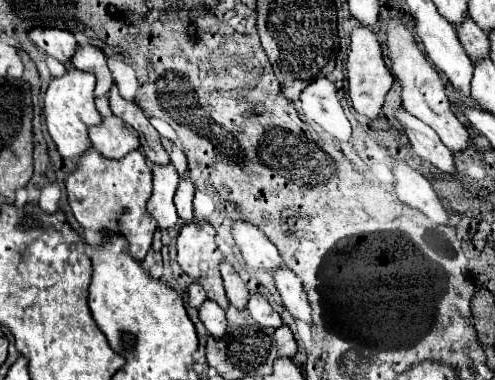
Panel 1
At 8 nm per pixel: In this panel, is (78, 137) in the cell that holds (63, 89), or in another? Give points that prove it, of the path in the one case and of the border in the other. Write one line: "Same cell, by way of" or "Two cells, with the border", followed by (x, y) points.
Same cell, by way of (62, 113), (66, 127)

